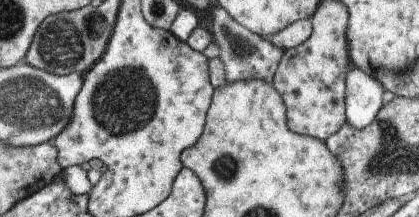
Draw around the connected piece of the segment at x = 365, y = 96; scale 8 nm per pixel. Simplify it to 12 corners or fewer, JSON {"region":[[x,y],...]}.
{"region":[[355,66],[346,76],[346,120],[365,128],[388,98]]}

